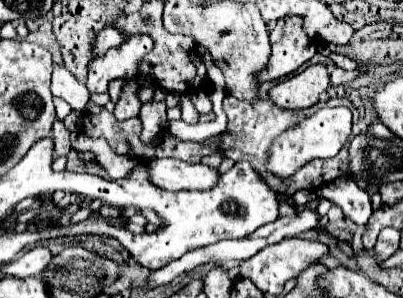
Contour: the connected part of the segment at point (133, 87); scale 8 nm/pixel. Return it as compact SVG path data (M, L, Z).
M127 81L127 85L123 87L123 93L121 93L121 99L119 103L115 105L115 111L113 115L117 119L131 119L131 117L139 117L139 107L141 107L141 101L137 99L137 81Z

